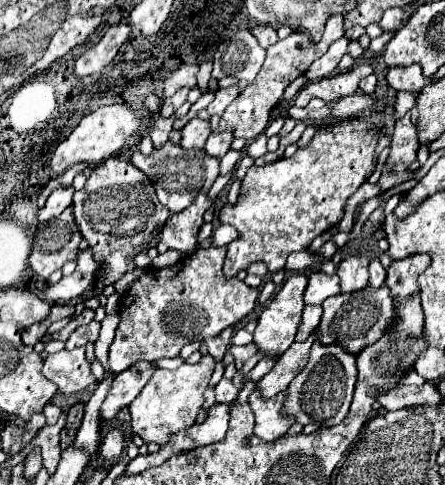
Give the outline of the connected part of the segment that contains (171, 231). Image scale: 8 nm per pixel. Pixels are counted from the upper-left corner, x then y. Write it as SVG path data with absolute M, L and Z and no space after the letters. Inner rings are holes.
M199 193L195 203L191 203L185 211L171 215L165 227L159 233L159 241L165 243L169 249L179 253L189 253L197 247L197 233L203 225L203 213L213 205L213 199L207 193Z

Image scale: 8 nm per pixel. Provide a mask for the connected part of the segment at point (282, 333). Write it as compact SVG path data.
M291 275L283 289L273 297L271 305L263 309L259 325L253 333L253 343L265 355L277 355L289 349L301 325L303 293L307 287L305 275Z

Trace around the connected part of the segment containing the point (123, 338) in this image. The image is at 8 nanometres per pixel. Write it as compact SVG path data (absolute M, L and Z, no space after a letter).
M227 247L197 249L193 255L181 257L175 265L147 269L133 281L129 291L121 297L121 321L109 351L109 367L115 375L137 361L177 357L187 343L215 337L253 311L259 289L247 287L237 277L223 275L225 253Z

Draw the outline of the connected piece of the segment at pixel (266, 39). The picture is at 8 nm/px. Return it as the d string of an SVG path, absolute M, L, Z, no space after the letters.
M269 25L255 27L251 33L253 33L255 39L261 43L263 49L267 49L267 47L273 45L273 43L277 43L277 33L275 33L275 29L269 27Z

